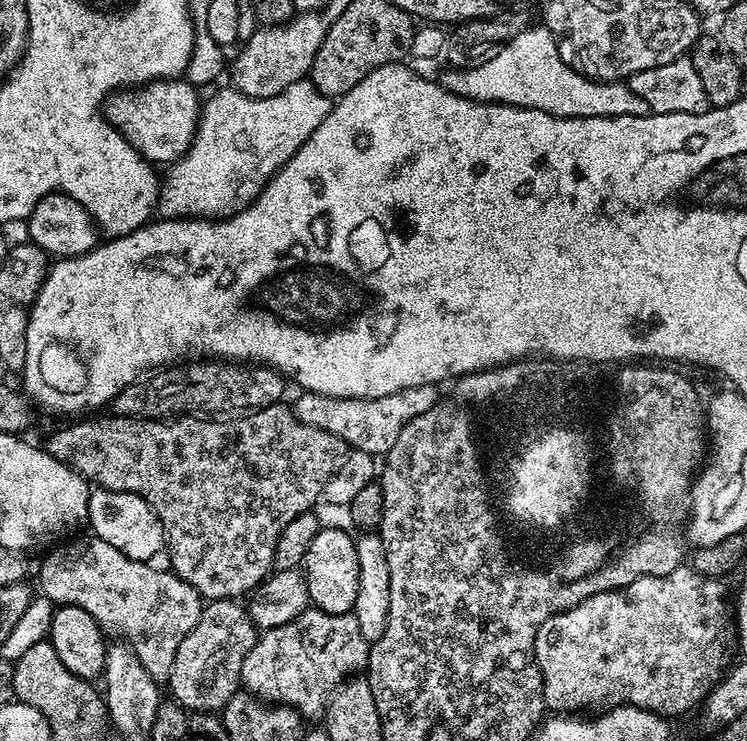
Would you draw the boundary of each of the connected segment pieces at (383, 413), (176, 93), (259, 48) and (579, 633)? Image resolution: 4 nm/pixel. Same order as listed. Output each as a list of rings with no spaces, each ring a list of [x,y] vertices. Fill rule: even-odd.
[[[422,384],[403,388],[394,394],[386,394],[373,400],[359,400],[353,396],[323,396],[315,392],[313,395],[298,398],[294,411],[302,422],[318,426],[345,440],[349,449],[387,450],[396,444],[398,434],[403,428],[437,407],[436,390],[436,384]]]
[[[156,78],[151,83],[150,91],[117,91],[109,95],[103,105],[102,115],[115,132],[119,132],[129,145],[135,147],[143,159],[149,162],[170,162],[182,156],[191,143],[202,108],[198,100],[196,104],[197,91],[187,79]],[[174,114],[184,114],[184,121],[174,118]]]
[[[300,18],[300,21],[298,21],[299,19],[297,19],[295,22],[289,23],[286,28],[286,31],[288,31],[288,40],[286,37],[280,34],[272,33],[275,31],[258,30],[257,32],[255,32],[255,34],[253,34],[250,37],[250,39],[243,41],[242,47],[244,47],[244,49],[242,49],[241,52],[237,54],[236,61],[234,61],[233,64],[231,61],[230,64],[230,72],[232,68],[231,87],[235,89],[235,91],[239,92],[241,96],[248,96],[249,99],[251,100],[266,100],[271,96],[276,96],[278,95],[278,93],[286,91],[286,89],[288,89],[291,86],[291,84],[295,84],[297,82],[303,81],[305,77],[307,77],[309,73],[311,73],[312,71],[312,63],[315,60],[316,52],[320,48],[320,43],[324,41],[325,33],[326,33],[326,24],[323,24],[323,22],[320,20],[312,20],[312,19],[316,19],[316,18]]]
[[[679,566],[670,574],[665,576],[640,576],[623,588],[613,588],[610,592],[599,592],[588,599],[579,601],[567,612],[561,611],[552,617],[548,623],[540,628],[540,633],[536,639],[535,664],[540,667],[540,673],[544,679],[544,706],[549,713],[551,712],[572,712],[574,710],[600,710],[602,708],[612,708],[620,704],[633,704],[636,710],[644,711],[648,714],[657,715],[661,718],[668,716],[687,717],[692,711],[696,694],[702,694],[702,670],[708,670],[708,676],[717,678],[726,667],[724,660],[724,639],[728,640],[729,619],[730,619],[730,600],[724,597],[724,588],[719,579],[711,580],[708,576],[703,576],[700,572],[695,572],[692,568]]]

